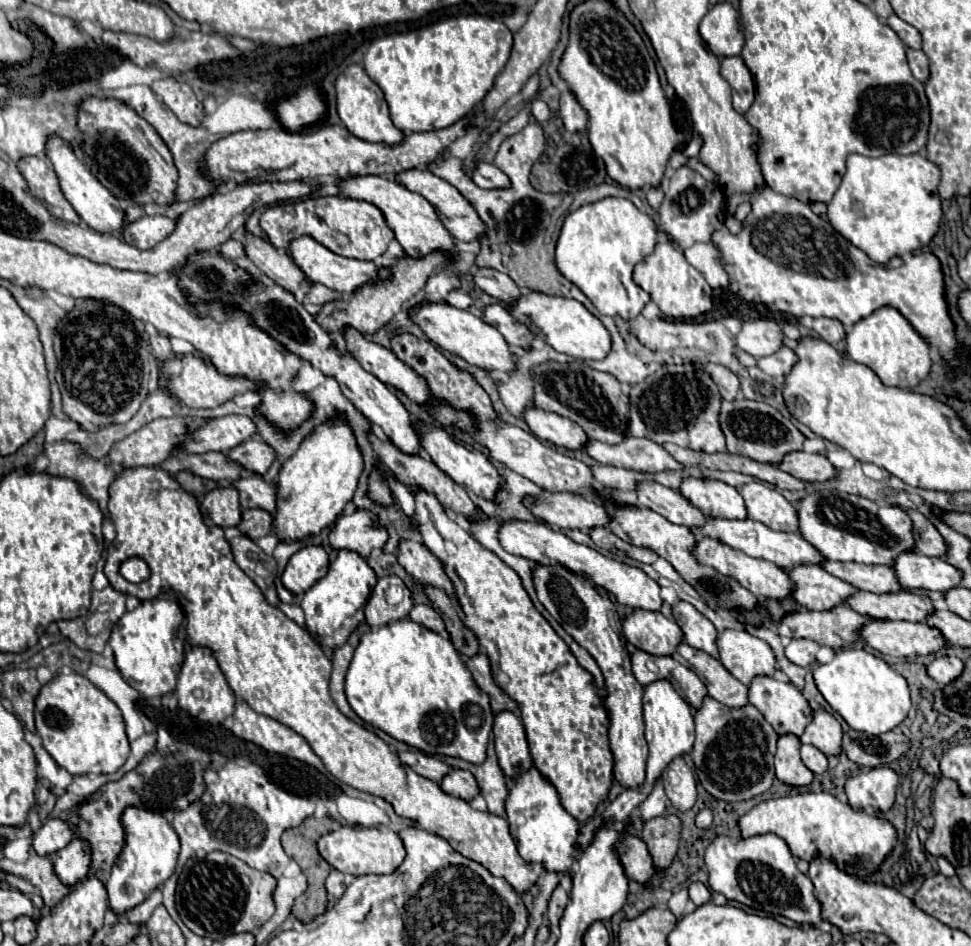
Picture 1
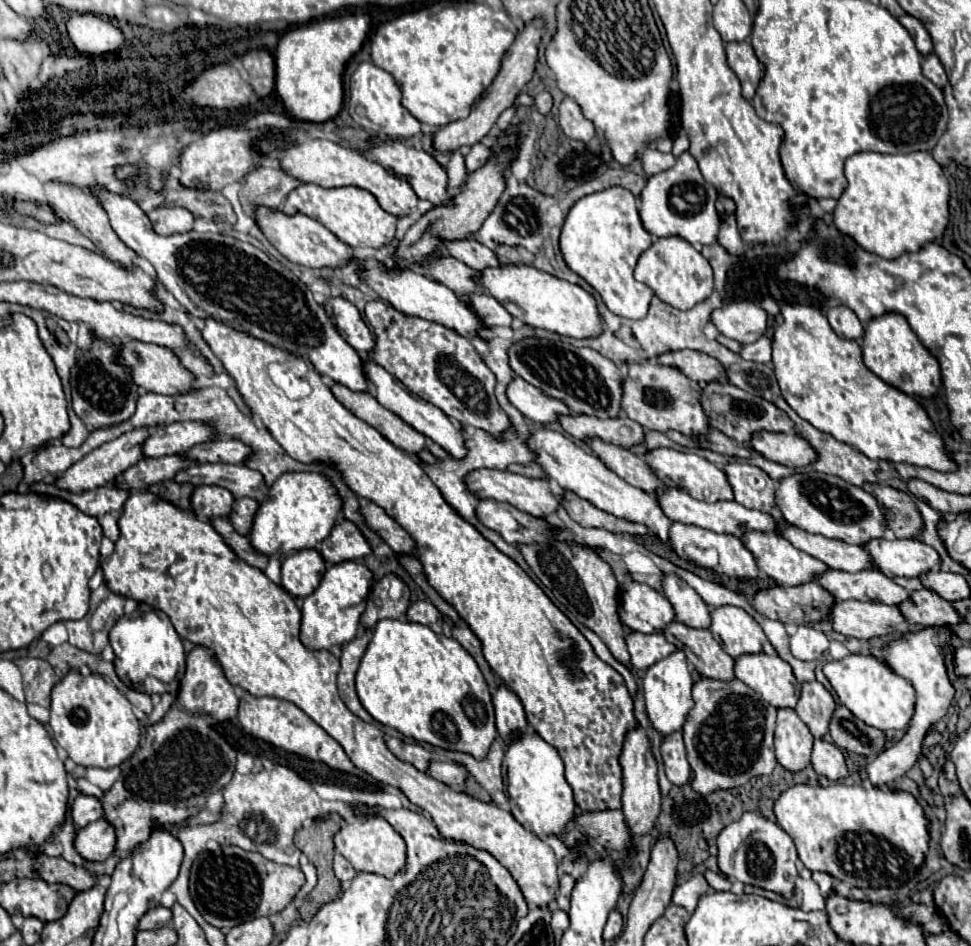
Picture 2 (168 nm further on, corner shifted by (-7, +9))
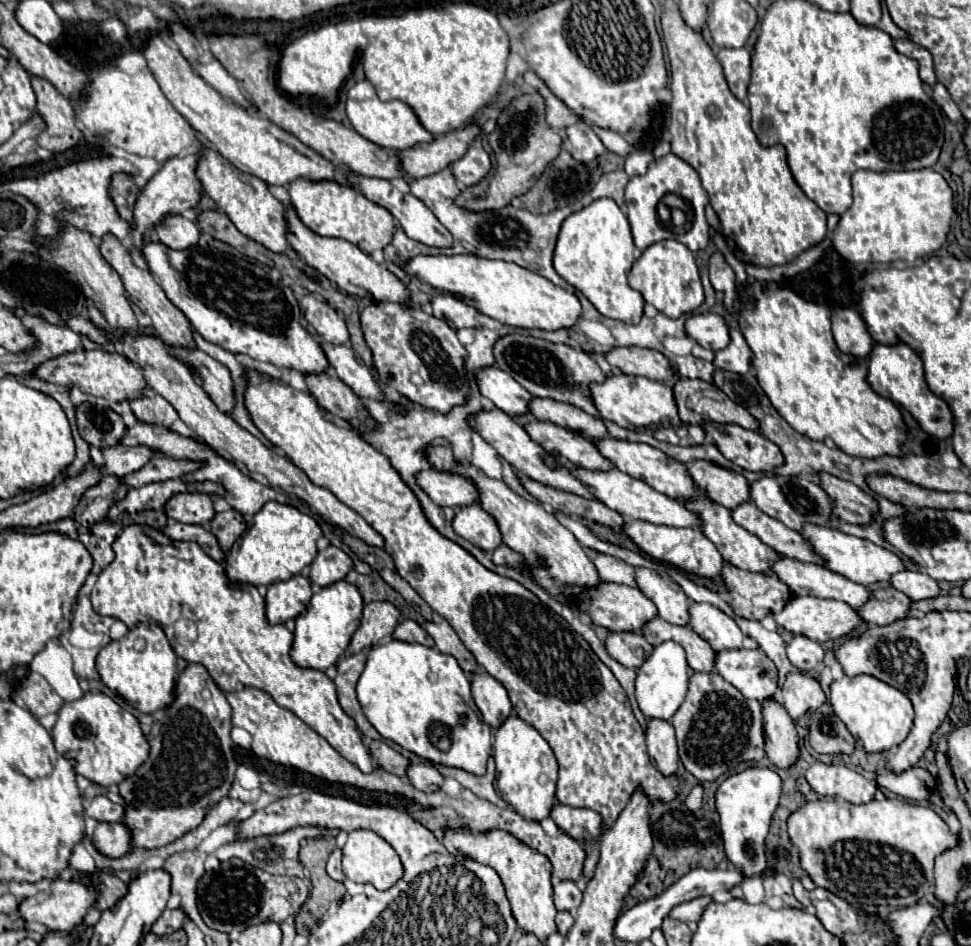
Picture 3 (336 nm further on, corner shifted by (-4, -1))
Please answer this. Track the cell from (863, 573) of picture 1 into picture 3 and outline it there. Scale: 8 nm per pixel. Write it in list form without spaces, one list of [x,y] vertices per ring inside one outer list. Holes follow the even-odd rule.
[[[750,501],[740,503],[730,513],[732,513],[732,519],[736,519],[736,523],[740,527],[744,527],[752,535],[756,535],[762,543],[766,543],[774,551],[778,551],[786,557],[794,557],[798,561],[816,563],[816,565],[822,563],[822,559],[814,553],[814,549],[794,529],[784,527],[778,519],[764,515],[754,503],[750,503]]]

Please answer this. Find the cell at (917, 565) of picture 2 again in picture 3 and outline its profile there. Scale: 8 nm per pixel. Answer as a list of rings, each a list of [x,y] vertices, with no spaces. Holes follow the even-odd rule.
[[[804,523],[804,527],[798,533],[816,551],[816,555],[820,555],[822,565],[828,571],[844,575],[846,579],[852,579],[856,583],[870,585],[870,583],[876,583],[876,581],[890,581],[890,577],[894,573],[904,569],[902,559],[896,553],[892,553],[890,549],[878,547],[872,541],[866,541],[866,539],[860,539],[860,537],[846,535],[838,529],[822,527],[822,525],[816,525],[816,523]]]

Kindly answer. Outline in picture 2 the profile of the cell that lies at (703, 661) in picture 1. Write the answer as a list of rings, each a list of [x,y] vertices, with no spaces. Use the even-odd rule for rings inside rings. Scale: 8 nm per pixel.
[[[673,621],[663,635],[669,643],[685,651],[687,661],[699,671],[701,677],[717,681],[735,679],[735,661],[723,651],[709,629],[691,629],[679,621]]]

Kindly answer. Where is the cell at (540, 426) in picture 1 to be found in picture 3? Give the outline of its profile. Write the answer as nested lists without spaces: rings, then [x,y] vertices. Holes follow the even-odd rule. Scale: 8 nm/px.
[[[494,365],[484,367],[484,371],[476,373],[476,383],[480,395],[486,397],[500,411],[508,413],[510,417],[524,415],[528,411],[528,401],[532,399],[532,395],[506,371]]]

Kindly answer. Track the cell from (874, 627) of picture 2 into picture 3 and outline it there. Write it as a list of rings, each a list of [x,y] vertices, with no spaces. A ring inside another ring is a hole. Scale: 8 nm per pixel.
[[[796,595],[788,599],[788,603],[784,605],[784,609],[780,613],[772,613],[772,617],[778,623],[778,627],[792,631],[794,635],[806,635],[806,637],[820,641],[820,643],[844,637],[862,623],[858,613],[842,601],[820,599],[820,597],[796,597]]]

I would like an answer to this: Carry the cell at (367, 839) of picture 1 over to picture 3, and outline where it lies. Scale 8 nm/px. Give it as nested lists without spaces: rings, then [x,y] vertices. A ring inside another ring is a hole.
[[[356,829],[352,833],[348,833],[348,841],[342,849],[344,857],[342,857],[342,867],[348,879],[356,881],[356,883],[370,883],[380,891],[390,889],[402,875],[402,863],[400,857],[396,855],[396,851],[374,831],[366,831],[366,829]]]

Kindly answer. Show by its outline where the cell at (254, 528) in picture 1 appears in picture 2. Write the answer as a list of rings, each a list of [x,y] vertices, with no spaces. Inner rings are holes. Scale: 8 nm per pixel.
[[[249,497],[235,499],[233,511],[231,511],[231,523],[233,523],[233,527],[235,527],[237,533],[249,535],[257,509],[259,509],[259,501],[251,501]]]

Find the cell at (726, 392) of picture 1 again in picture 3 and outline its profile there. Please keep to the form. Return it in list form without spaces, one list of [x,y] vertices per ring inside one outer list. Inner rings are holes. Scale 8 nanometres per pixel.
[[[614,347],[604,353],[604,359],[626,375],[642,375],[654,381],[672,383],[676,373],[672,363],[658,351],[642,347]]]

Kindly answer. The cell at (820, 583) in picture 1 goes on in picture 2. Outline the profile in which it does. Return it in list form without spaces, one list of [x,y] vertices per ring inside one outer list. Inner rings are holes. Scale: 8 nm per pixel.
[[[745,533],[741,537],[741,541],[755,555],[759,569],[765,575],[769,575],[771,579],[775,579],[777,583],[781,583],[781,585],[791,585],[791,587],[805,585],[807,581],[817,579],[819,575],[823,575],[829,569],[827,565],[823,565],[823,561],[819,561],[819,559],[799,551],[799,549],[795,549],[785,537],[775,535],[775,533]]]

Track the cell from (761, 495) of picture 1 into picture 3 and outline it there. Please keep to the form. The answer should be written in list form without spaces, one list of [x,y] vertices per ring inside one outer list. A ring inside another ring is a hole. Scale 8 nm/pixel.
[[[702,459],[692,461],[688,463],[688,475],[696,489],[726,509],[734,509],[736,505],[750,501],[750,483],[742,475],[716,463]]]

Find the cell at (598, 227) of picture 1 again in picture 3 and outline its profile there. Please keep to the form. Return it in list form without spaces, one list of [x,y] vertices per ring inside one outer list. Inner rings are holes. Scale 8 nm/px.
[[[596,199],[562,223],[554,249],[554,269],[604,317],[638,323],[644,309],[644,297],[628,285],[626,275],[640,255],[642,251],[634,245],[628,217],[612,199]]]

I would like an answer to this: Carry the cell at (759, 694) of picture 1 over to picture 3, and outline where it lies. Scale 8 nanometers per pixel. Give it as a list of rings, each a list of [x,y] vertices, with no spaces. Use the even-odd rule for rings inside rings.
[[[762,649],[718,651],[714,669],[744,697],[764,701],[778,691],[776,667]]]

